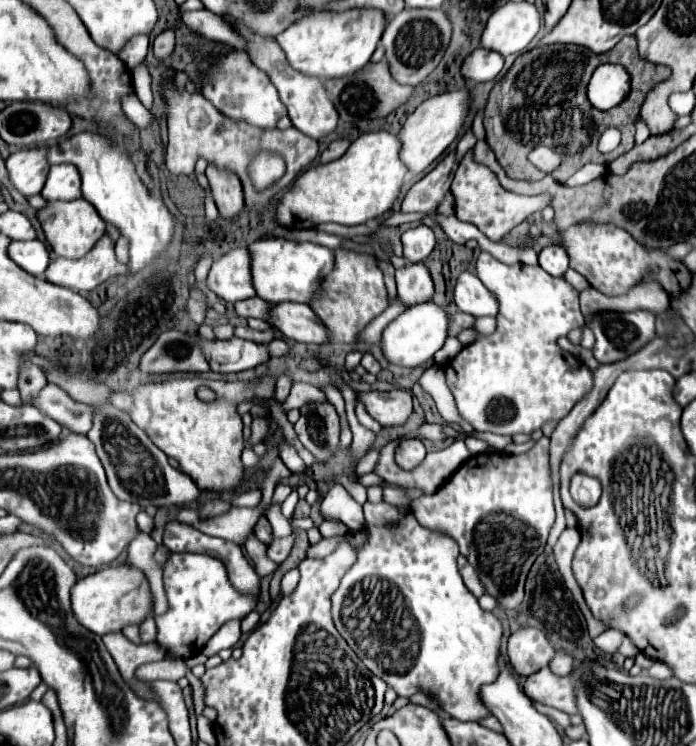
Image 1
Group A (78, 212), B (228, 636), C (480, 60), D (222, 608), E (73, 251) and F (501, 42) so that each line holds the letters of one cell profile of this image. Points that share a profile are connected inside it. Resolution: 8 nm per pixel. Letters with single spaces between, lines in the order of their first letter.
A E
B
C
D
F

